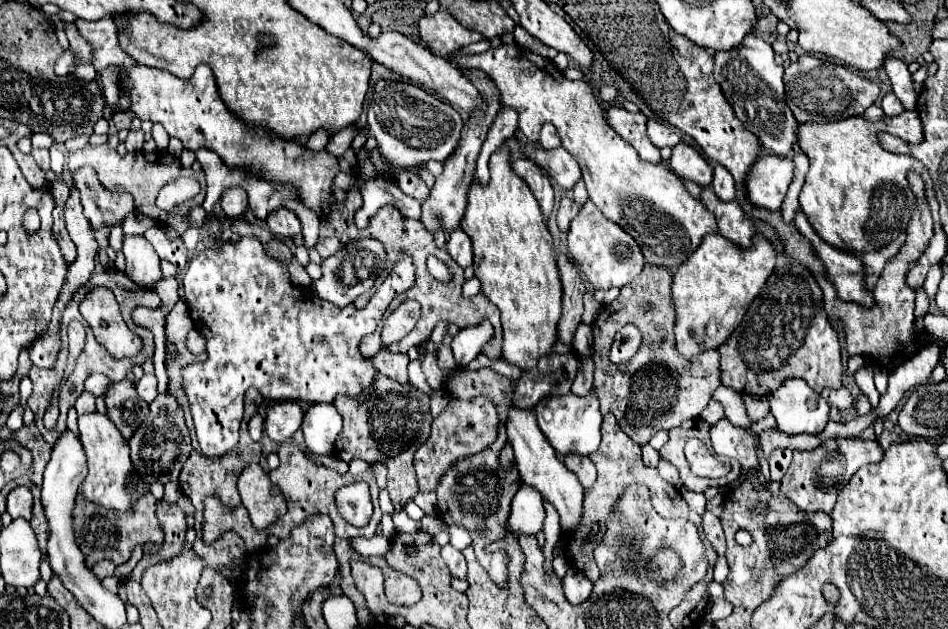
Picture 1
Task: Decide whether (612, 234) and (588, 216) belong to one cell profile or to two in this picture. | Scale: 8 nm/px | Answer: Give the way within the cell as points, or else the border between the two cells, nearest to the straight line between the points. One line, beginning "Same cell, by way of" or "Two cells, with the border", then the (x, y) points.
Same cell, by way of (602, 222)

